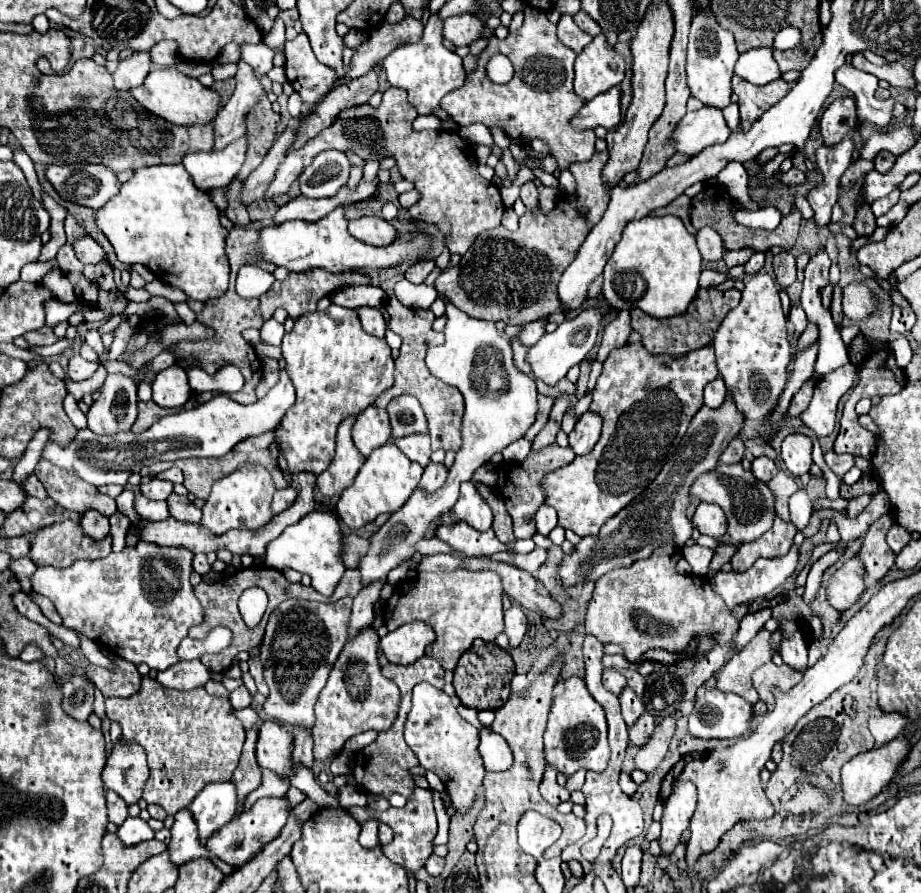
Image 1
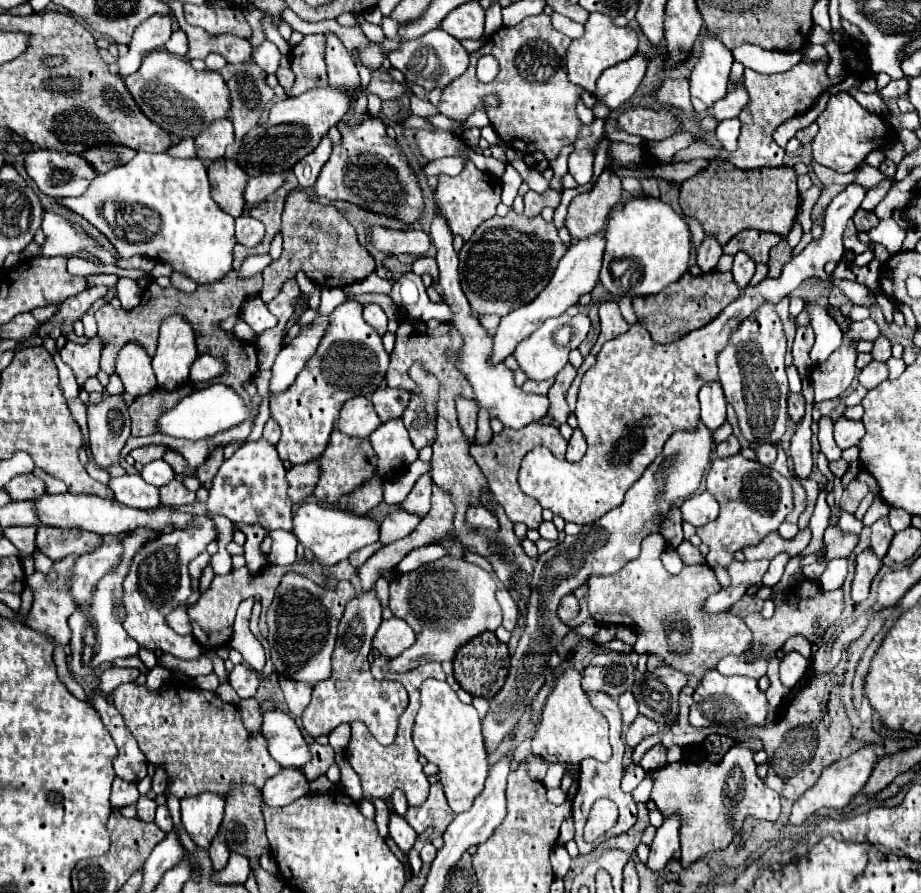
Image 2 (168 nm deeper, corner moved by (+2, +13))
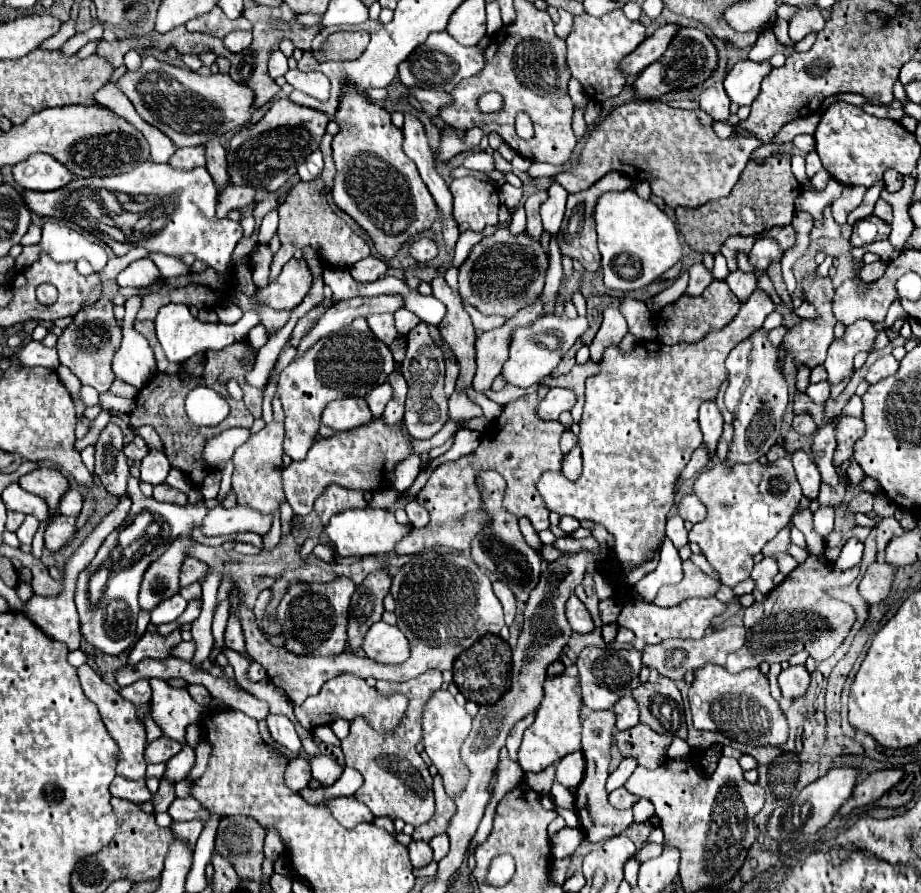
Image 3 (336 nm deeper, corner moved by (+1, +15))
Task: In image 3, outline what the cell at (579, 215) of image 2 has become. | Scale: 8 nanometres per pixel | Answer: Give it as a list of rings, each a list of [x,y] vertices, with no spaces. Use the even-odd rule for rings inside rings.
[[[610,172],[602,180],[598,180],[594,186],[590,186],[588,190],[582,190],[582,192],[568,196],[566,216],[564,216],[560,232],[558,232],[558,244],[560,244],[562,256],[578,260],[588,272],[596,272],[600,268],[600,252],[596,246],[596,228],[594,228],[594,204],[596,204],[600,194],[610,192],[610,190],[620,192],[620,190],[626,190],[628,186],[630,186],[630,180],[626,176],[622,176],[618,172]]]

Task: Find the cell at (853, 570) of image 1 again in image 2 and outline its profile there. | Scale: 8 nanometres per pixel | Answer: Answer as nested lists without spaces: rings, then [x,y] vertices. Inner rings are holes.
[[[865,550],[855,558],[855,578],[851,584],[851,598],[855,604],[863,602],[869,596],[869,586],[873,576],[879,572],[881,560],[873,554],[873,550]]]

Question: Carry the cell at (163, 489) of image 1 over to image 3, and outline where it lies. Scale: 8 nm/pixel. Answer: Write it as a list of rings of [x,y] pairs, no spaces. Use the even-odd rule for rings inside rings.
[[[150,448],[150,452],[140,462],[140,480],[156,486],[166,480],[168,472],[170,472],[170,462],[168,462],[166,454]]]

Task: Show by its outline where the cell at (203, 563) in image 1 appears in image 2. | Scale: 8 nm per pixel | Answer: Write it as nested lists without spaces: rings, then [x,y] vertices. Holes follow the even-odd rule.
[[[203,552],[203,554],[199,554],[191,564],[189,564],[189,574],[191,574],[191,578],[199,578],[201,576],[201,572],[203,572],[203,568],[209,564],[209,552]]]

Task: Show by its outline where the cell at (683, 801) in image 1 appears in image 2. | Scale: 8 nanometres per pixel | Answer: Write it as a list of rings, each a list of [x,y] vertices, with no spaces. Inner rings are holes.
[[[671,814],[669,818],[663,820],[651,844],[651,854],[647,860],[647,866],[651,870],[665,868],[665,864],[679,852],[679,828],[681,828],[681,814]]]

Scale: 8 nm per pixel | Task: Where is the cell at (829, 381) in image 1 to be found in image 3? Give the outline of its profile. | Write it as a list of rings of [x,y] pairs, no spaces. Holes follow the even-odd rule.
[[[858,320],[846,328],[844,338],[834,340],[834,344],[830,346],[828,358],[824,362],[828,370],[828,382],[832,386],[854,370],[852,360],[858,352],[874,350],[876,336],[878,336],[878,330],[874,328],[874,324],[870,324],[868,320]]]

